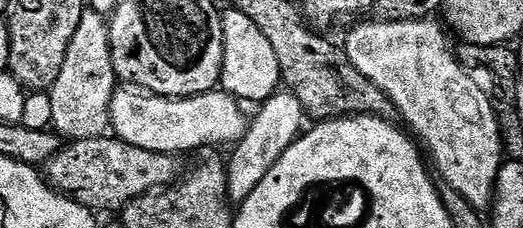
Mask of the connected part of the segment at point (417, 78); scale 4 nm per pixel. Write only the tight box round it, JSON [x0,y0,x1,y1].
[343,21,503,211]

